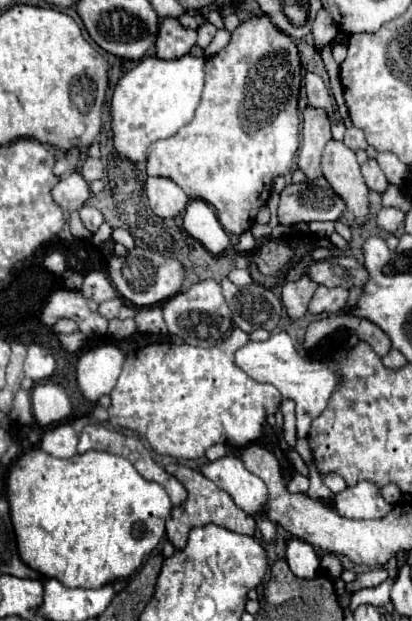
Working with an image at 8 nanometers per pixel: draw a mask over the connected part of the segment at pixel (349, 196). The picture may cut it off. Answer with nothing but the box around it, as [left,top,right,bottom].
[323,139,369,225]

